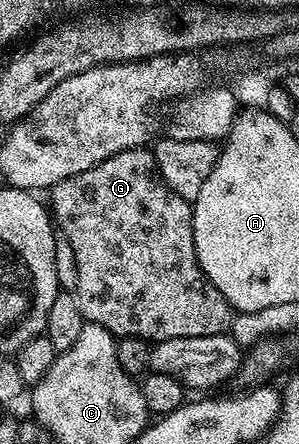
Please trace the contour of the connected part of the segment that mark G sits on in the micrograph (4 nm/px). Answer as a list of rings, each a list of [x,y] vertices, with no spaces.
[[[142,147],[119,151],[115,155],[103,159],[103,163],[99,163],[79,175],[71,175],[67,179],[63,179],[59,184],[53,186],[51,196],[53,196],[51,213],[55,218],[56,228],[60,230],[63,237],[63,232],[65,232],[65,237],[69,240],[69,249],[73,252],[73,265],[77,268],[75,296],[79,303],[79,311],[85,316],[88,324],[103,327],[107,331],[111,331],[113,336],[118,339],[123,337],[141,337],[144,341],[150,343],[171,339],[172,337],[206,337],[207,335],[228,334],[230,332],[230,325],[235,316],[235,310],[229,304],[228,299],[205,278],[205,273],[201,269],[201,264],[195,251],[195,239],[193,238],[192,204],[185,201],[164,184],[157,171],[156,160],[148,148]]]

